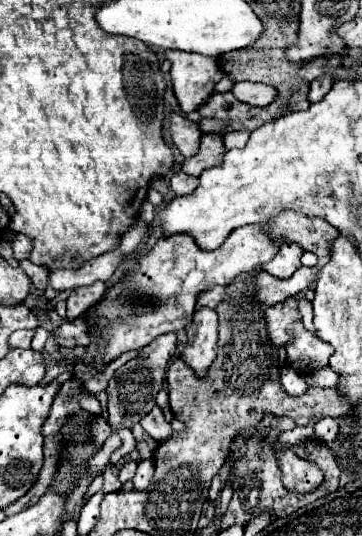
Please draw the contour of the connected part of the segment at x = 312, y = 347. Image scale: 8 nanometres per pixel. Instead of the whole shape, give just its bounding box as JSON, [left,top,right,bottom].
[285,319,333,373]

